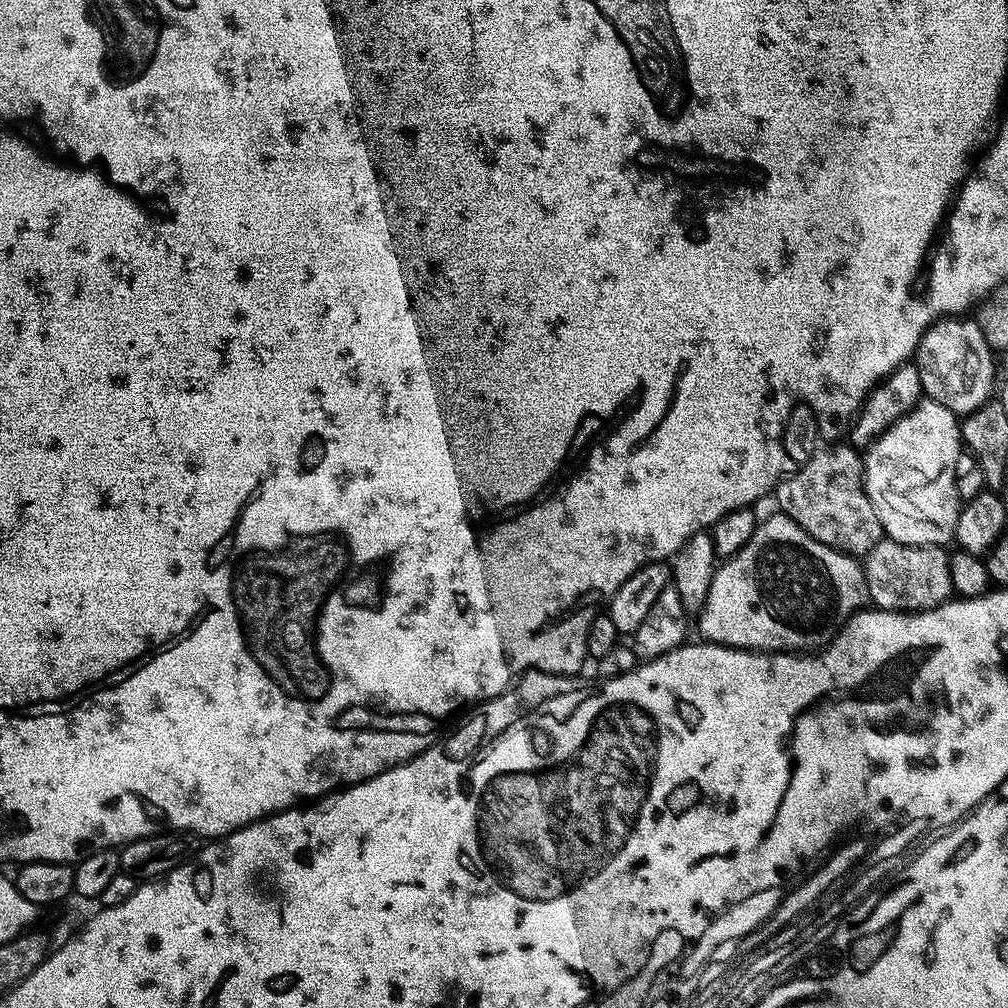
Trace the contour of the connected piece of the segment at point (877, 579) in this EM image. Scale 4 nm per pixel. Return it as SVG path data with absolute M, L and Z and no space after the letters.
M882 538L862 557L868 600L882 610L921 612L937 608L953 595L949 553L939 544L903 544Z

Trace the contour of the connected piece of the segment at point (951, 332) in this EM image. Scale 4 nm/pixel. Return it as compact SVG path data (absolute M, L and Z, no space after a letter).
M941 318L931 324L922 334L914 363L924 387L924 396L938 402L958 418L969 416L993 399L998 364L975 319Z

